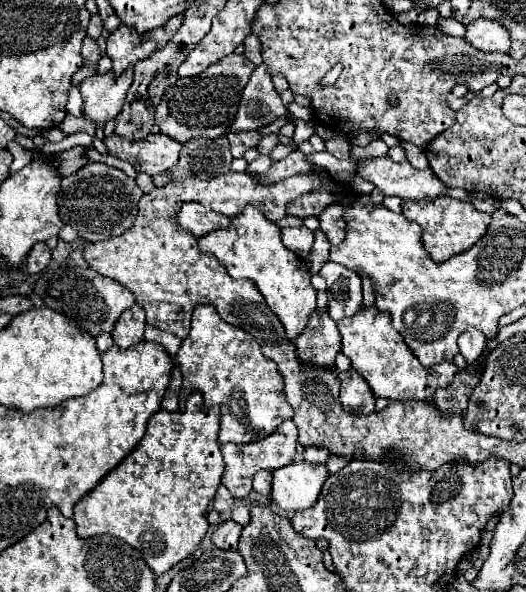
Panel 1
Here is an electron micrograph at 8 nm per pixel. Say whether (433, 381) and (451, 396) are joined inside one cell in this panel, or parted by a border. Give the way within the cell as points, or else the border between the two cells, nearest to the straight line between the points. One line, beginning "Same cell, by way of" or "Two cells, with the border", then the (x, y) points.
Two cells, with the border (431, 400), (431, 398), (434, 396), (434, 393), (436, 393), (438, 389), (449, 387), (450, 383), (454, 382), (456, 375), (461, 371)

